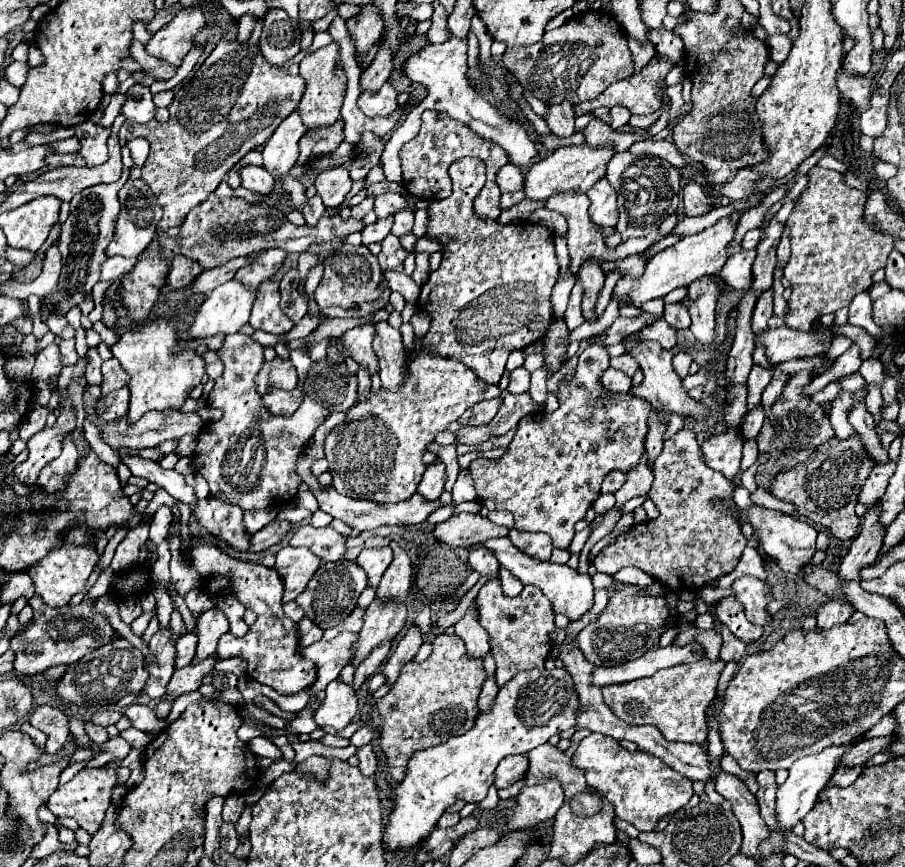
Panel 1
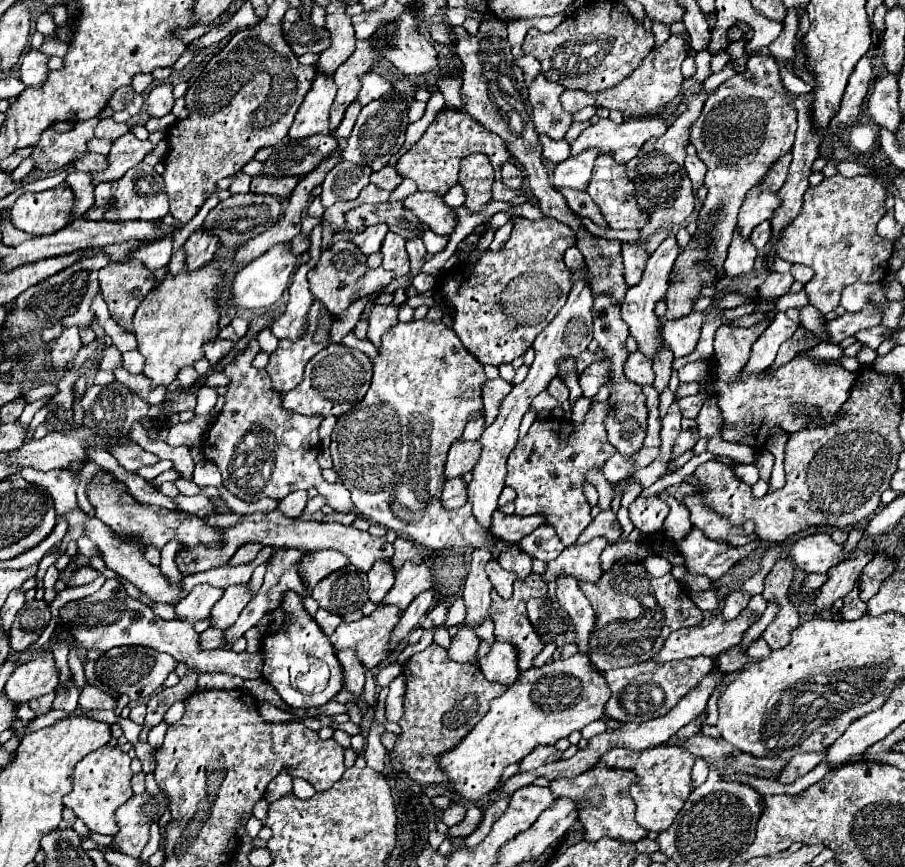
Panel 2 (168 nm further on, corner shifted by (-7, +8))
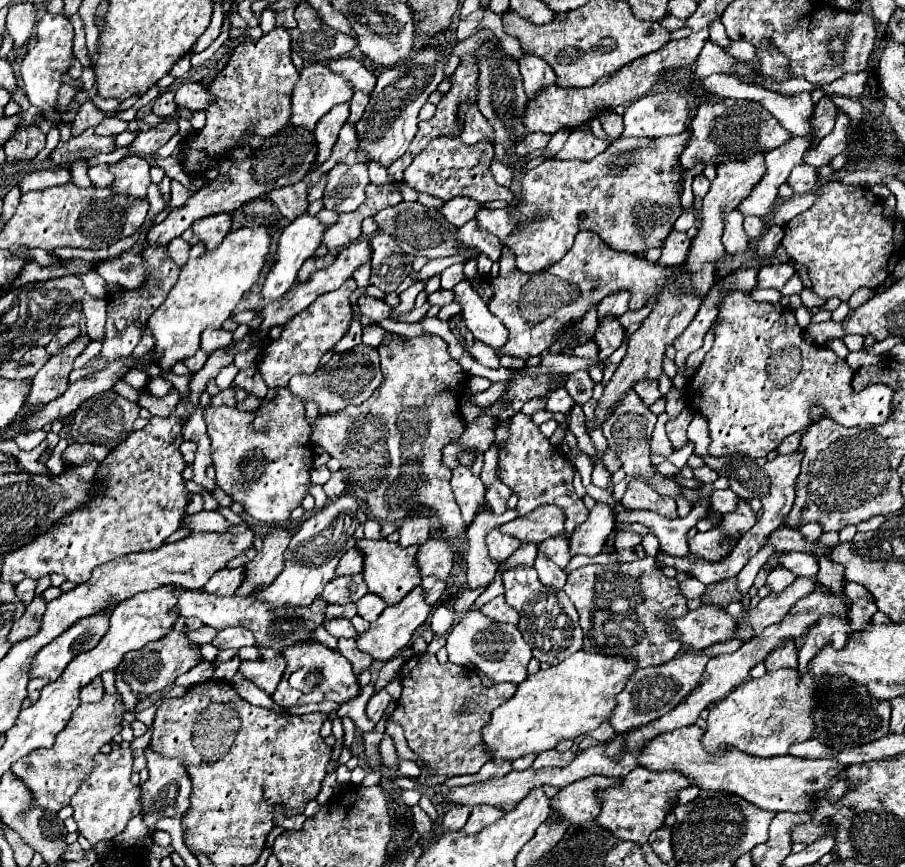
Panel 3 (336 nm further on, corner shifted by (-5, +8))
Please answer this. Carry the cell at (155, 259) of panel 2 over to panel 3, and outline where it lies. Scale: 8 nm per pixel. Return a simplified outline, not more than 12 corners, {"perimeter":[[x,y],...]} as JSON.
{"perimeter":[[182,237],[168,243],[168,255],[184,267],[190,255],[190,243]]}

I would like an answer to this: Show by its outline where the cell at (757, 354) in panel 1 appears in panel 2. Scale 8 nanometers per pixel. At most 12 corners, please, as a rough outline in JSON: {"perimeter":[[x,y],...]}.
{"perimeter":[[770,273],[760,297],[774,303],[790,291],[794,277]]}

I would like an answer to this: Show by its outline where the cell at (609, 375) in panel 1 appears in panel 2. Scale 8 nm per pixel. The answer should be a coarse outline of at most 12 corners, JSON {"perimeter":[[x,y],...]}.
{"perimeter":[[598,361],[580,375],[586,397],[610,379],[610,361]]}

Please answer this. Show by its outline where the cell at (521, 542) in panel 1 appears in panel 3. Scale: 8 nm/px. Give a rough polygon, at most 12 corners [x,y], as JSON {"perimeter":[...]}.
{"perimeter":[[562,537],[544,541],[538,549],[560,569],[572,559]]}

